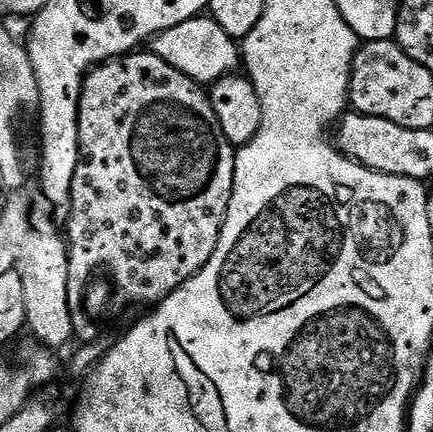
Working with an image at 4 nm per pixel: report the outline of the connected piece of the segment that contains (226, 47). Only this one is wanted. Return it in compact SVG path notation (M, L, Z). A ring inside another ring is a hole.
M212 17L188 19L171 29L161 31L151 40L152 54L163 57L167 65L179 69L187 77L202 85L212 85L234 74L241 63L240 48Z

